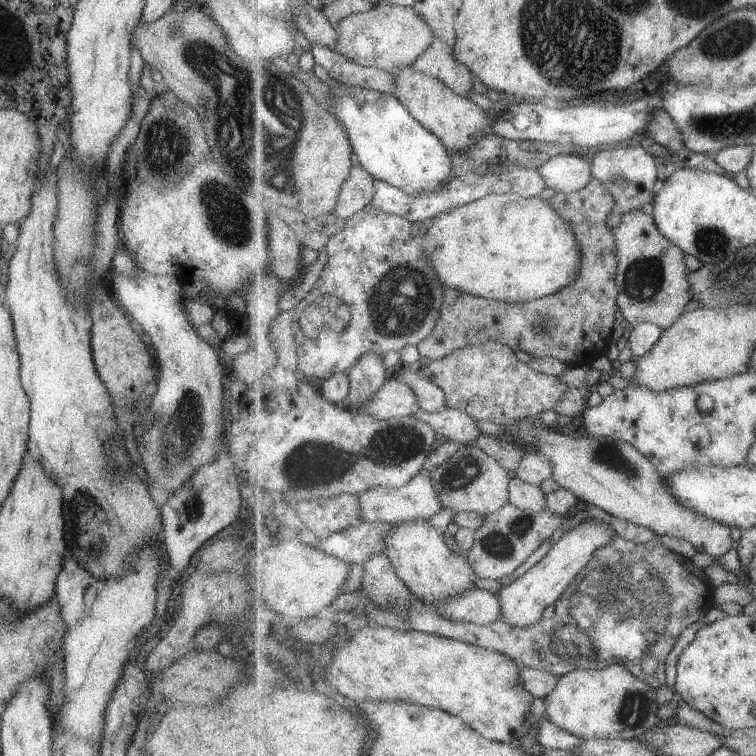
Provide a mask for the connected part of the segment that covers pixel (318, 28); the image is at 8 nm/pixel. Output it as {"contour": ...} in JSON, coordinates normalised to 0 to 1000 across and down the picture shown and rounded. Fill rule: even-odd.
{"contour":[[[397,7],[388,13],[388,28],[411,58],[427,60],[440,66],[447,57],[450,45],[427,19],[426,11]]]}

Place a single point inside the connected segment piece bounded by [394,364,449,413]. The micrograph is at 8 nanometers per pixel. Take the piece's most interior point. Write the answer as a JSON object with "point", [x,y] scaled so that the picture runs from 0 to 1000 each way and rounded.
{"point":[573,526]}

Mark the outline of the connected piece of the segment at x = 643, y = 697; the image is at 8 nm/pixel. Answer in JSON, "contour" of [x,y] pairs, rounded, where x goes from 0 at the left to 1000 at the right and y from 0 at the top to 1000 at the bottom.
{"contour":[[[810,876],[794,886],[766,884],[745,893],[722,929],[728,954],[771,978],[845,978],[873,955],[869,915],[824,877]]]}

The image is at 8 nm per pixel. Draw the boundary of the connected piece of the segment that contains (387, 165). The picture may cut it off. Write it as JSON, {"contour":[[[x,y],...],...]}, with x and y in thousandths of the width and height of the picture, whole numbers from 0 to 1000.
{"contour":[[[454,110],[437,120],[435,139],[442,140],[443,151],[459,169],[475,217],[491,228],[499,238],[512,239],[540,258],[575,255],[578,251],[587,250],[593,241],[597,241],[593,238],[599,225],[597,201],[589,192],[586,193],[587,187],[577,176],[569,175],[561,164],[557,164],[557,160],[541,148],[541,144],[525,127],[496,118],[464,115]]]}

